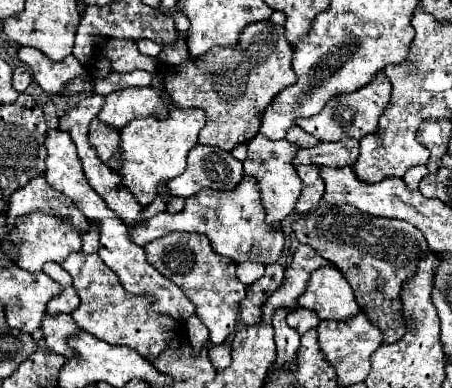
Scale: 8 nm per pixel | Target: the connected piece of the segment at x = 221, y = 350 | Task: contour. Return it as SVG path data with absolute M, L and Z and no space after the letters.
M219 344L219 346L211 346L209 348L209 358L213 362L213 366L217 370L223 370L231 364L231 348L227 344Z

